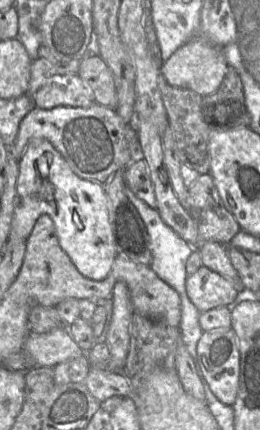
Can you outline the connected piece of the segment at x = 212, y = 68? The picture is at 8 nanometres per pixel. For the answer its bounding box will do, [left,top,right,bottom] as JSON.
[158,39,229,95]

